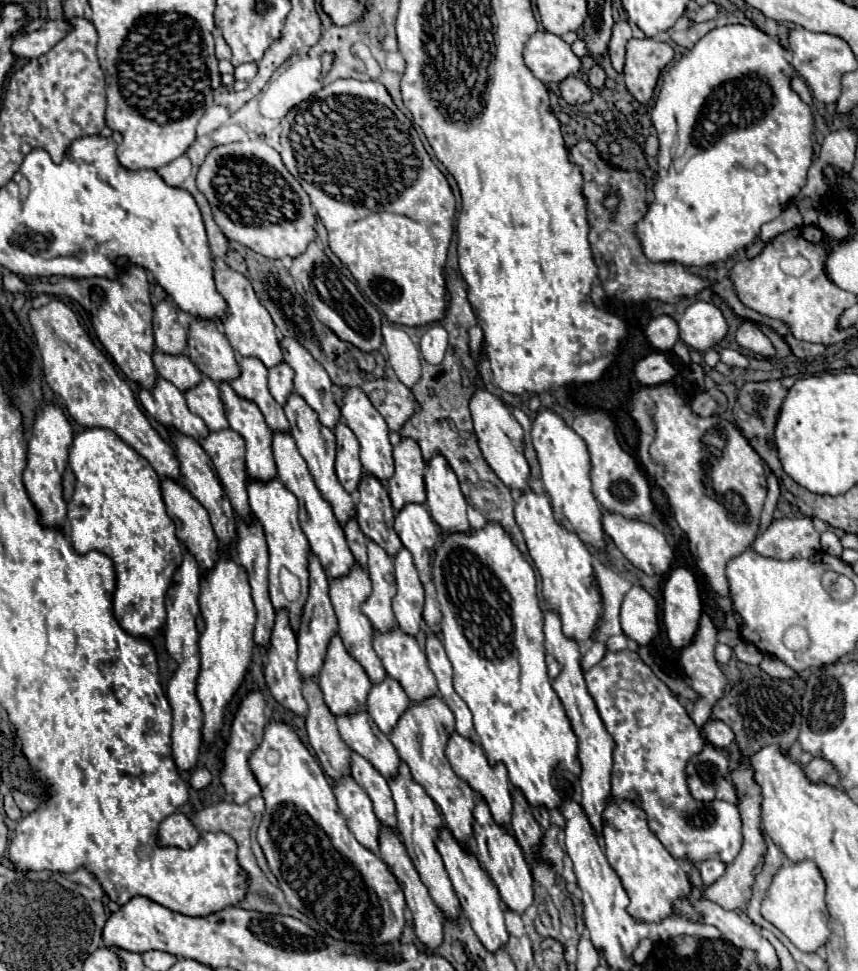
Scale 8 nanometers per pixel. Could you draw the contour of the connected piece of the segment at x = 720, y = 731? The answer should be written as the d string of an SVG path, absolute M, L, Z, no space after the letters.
M709 719L705 725L703 725L703 733L705 733L705 739L715 745L715 747L729 747L735 739L733 731L729 725L725 725L723 721L715 721L715 719Z

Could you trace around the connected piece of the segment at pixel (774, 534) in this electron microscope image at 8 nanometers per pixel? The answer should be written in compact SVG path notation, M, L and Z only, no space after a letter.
M809 517L773 519L771 525L757 533L753 551L777 561L803 559L821 551L819 533Z

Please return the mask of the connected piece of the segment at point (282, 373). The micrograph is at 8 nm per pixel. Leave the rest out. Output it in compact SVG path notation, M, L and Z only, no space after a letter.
M279 363L269 369L269 391L279 405L293 391L293 369L287 363Z

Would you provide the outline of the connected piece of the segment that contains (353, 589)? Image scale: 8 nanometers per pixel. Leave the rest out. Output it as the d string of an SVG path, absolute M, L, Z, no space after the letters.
M355 563L347 575L337 577L337 579L329 579L329 595L331 595L333 607L335 607L335 615L337 615L337 621L339 621L339 637L343 639L343 645L351 653L351 657L355 657L363 665L363 669L367 671L369 679L373 683L379 683L385 677L385 669L381 665L379 655L373 651L373 645L371 645L371 641L373 641L373 625L361 613L361 603L369 597L369 593L371 593L371 579L369 579L367 571L359 563Z

